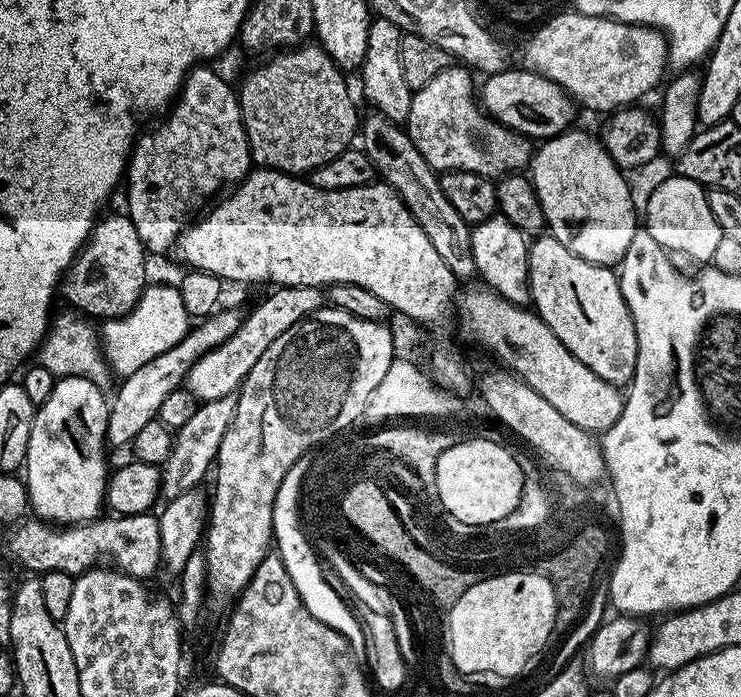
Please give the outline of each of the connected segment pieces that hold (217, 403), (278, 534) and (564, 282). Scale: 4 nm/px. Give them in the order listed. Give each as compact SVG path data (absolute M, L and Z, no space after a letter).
M229 395L217 400L205 400L197 407L190 422L182 426L175 433L172 442L172 453L162 465L162 492L171 498L182 494L190 488L197 487L204 475L209 475L210 469L216 461L218 450L222 446L222 438L236 416L236 396Z
M303 459L296 462L286 474L286 478L282 478L282 482L278 486L278 494L272 511L274 548L281 562L286 566L286 574L290 574L290 578L298 590L306 610L310 610L310 614L314 614L314 618L326 622L326 626L330 626L333 632L342 634L346 641L347 651L349 653L352 651L354 659L364 662L367 661L368 655L366 654L366 638L362 626L356 621L356 613L352 611L346 600L344 604L343 598L324 581L324 572L320 569L322 564L318 559L317 549L306 535L300 521L299 497L296 488L300 481L303 466Z
M540 234L531 241L528 250L528 287L531 303L536 303L534 308L540 319L546 326L550 326L562 346L566 346L566 350L570 350L570 354L574 354L574 358L578 358L582 366L594 370L594 374L598 374L598 378L602 378L607 384L624 386L631 381L636 372L638 354L636 327L624 301L617 273L611 267L586 262L578 258L578 254L566 250L566 246L562 246L562 242L558 242L550 234Z

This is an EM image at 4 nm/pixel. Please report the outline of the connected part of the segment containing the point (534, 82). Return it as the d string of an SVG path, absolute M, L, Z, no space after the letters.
M509 66L504 72L489 75L484 81L484 100L482 96L482 107L493 120L499 120L508 128L512 128L515 132L520 133L521 137L533 138L532 136L540 136L539 138L547 138L550 136L558 136L561 132L569 131L572 120L572 107L574 101L564 89L559 88L547 76L539 76L538 73L525 70L523 67L515 68Z

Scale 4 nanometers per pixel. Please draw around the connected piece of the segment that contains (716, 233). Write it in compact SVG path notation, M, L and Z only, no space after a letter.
M673 174L650 194L648 205L642 209L642 220L646 225L646 231L658 246L662 246L669 253L681 252L692 260L711 261L718 242L722 242L724 231L718 226L718 218L710 210L710 202L705 185L697 180L691 180L679 174Z

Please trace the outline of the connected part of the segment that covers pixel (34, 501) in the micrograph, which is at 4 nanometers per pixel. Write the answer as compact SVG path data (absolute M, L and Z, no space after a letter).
M61 376L50 398L36 409L28 439L26 487L31 511L36 511L33 513L45 522L55 522L60 526L92 522L101 515L100 507L105 507L106 481L110 472L104 469L104 448L108 438L110 404L106 396L104 400L104 390L101 385L84 376Z

